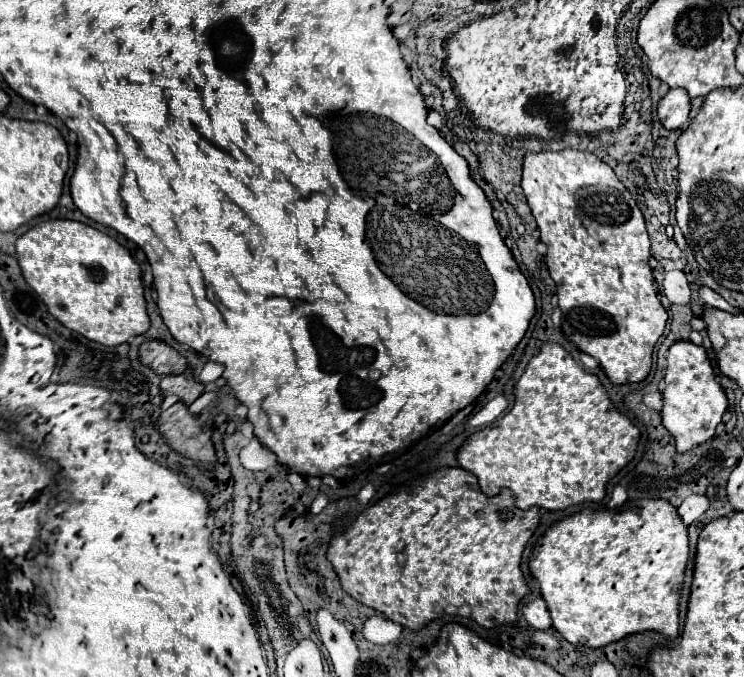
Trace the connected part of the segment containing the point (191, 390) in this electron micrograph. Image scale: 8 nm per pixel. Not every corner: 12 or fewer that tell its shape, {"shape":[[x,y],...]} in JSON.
{"shape":[[193,369],[179,375],[165,375],[163,395],[175,393],[191,405],[203,393]]}

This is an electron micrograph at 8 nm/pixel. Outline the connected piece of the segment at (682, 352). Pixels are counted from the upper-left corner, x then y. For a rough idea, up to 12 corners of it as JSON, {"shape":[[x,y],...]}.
{"shape":[[705,347],[667,351],[661,423],[685,453],[715,435],[727,397]]}

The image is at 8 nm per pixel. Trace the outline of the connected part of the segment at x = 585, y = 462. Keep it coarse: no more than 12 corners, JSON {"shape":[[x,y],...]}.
{"shape":[[545,343],[459,465],[519,509],[601,501],[639,429]]}

